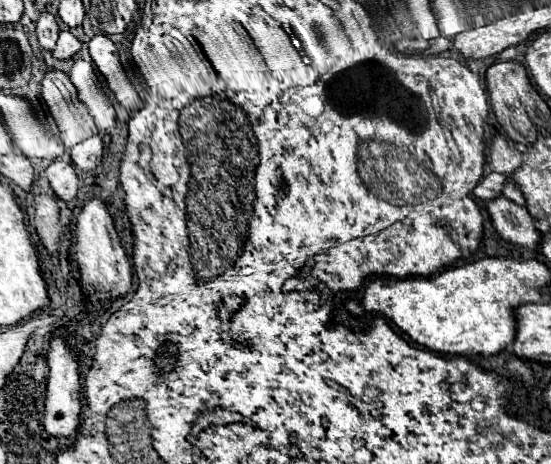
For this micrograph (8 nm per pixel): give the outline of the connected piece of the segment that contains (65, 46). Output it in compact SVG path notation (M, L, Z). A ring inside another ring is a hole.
M60 32L58 44L56 44L56 48L52 50L52 54L54 54L54 58L58 58L58 60L66 60L66 58L72 58L78 50L80 50L78 38L74 38L70 32Z

